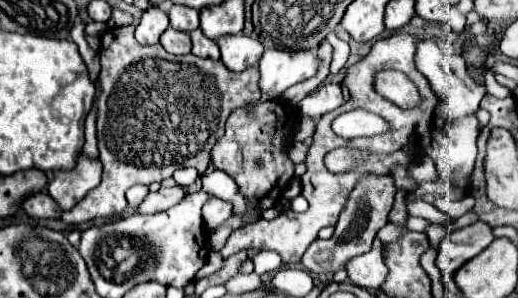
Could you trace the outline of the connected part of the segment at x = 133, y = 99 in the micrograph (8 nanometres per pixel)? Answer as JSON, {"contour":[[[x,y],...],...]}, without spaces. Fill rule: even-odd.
{"contour":[[[134,26],[112,28],[102,34],[100,46],[100,76],[98,82],[102,86],[102,96],[98,98],[98,150],[100,162],[104,164],[102,184],[90,190],[72,210],[62,214],[66,224],[80,224],[94,218],[108,218],[120,214],[126,208],[126,190],[132,184],[162,182],[170,178],[174,170],[184,166],[194,166],[202,176],[210,166],[210,152],[224,136],[224,124],[232,110],[258,102],[260,90],[256,86],[258,68],[246,68],[244,72],[228,72],[220,60],[198,58],[194,54],[176,56],[168,54],[162,46],[142,46],[134,38]]]}

